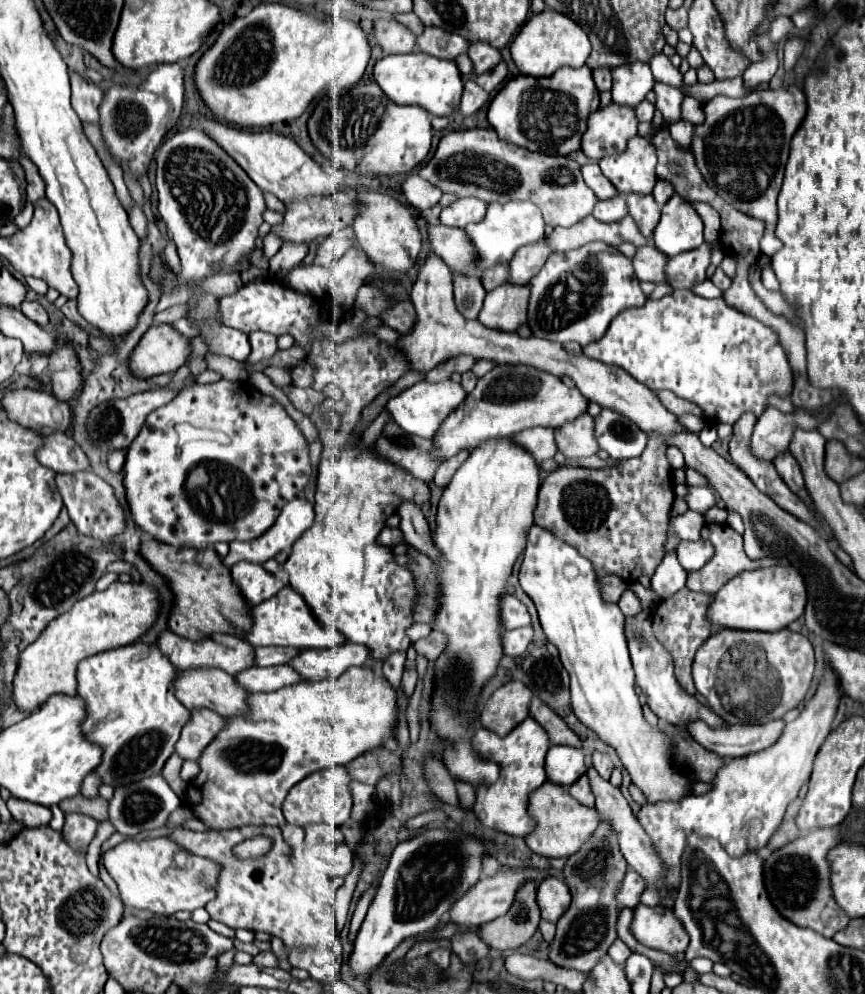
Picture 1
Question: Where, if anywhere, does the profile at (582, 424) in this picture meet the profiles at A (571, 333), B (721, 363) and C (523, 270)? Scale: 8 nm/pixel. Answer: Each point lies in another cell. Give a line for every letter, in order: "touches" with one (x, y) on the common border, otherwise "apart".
A: apart
B: apart
C: apart

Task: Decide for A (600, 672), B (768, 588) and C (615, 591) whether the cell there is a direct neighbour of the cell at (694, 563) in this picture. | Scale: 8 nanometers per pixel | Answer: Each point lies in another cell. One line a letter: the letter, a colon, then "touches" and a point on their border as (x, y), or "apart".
A: apart
B: apart
C: apart

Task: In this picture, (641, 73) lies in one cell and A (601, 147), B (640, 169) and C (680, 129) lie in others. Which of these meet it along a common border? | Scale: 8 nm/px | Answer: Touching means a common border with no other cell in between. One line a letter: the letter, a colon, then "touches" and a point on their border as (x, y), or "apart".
A: touches (622, 104)
B: apart
C: apart

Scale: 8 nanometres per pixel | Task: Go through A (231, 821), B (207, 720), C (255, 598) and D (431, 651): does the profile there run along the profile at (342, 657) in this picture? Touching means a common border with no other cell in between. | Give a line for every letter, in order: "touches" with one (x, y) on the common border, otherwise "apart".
A: touches (334, 677)
B: apart
C: apart
D: apart

